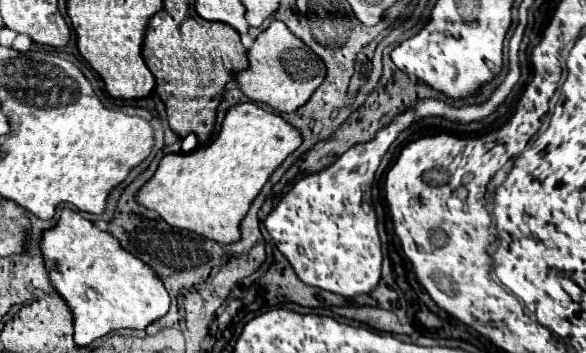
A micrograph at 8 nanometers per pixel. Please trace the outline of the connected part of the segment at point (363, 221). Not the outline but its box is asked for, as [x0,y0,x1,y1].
[265,45,521,297]

